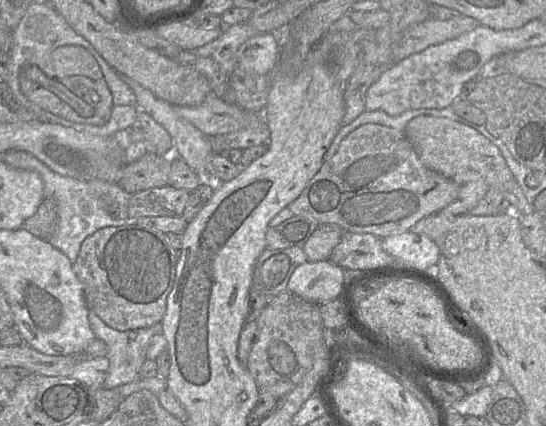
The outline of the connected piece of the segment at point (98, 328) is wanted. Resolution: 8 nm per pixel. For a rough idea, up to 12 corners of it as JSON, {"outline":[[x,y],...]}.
{"outline":[[89,310],[108,352],[102,387],[139,379],[151,338],[161,324],[118,331]]}

